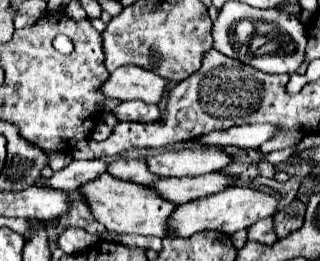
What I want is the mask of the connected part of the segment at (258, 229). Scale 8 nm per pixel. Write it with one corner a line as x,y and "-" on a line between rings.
265,218
255,222
249,230
247,230
247,240
253,242
261,242
261,244
273,244
277,240
275,232
273,232
273,220

